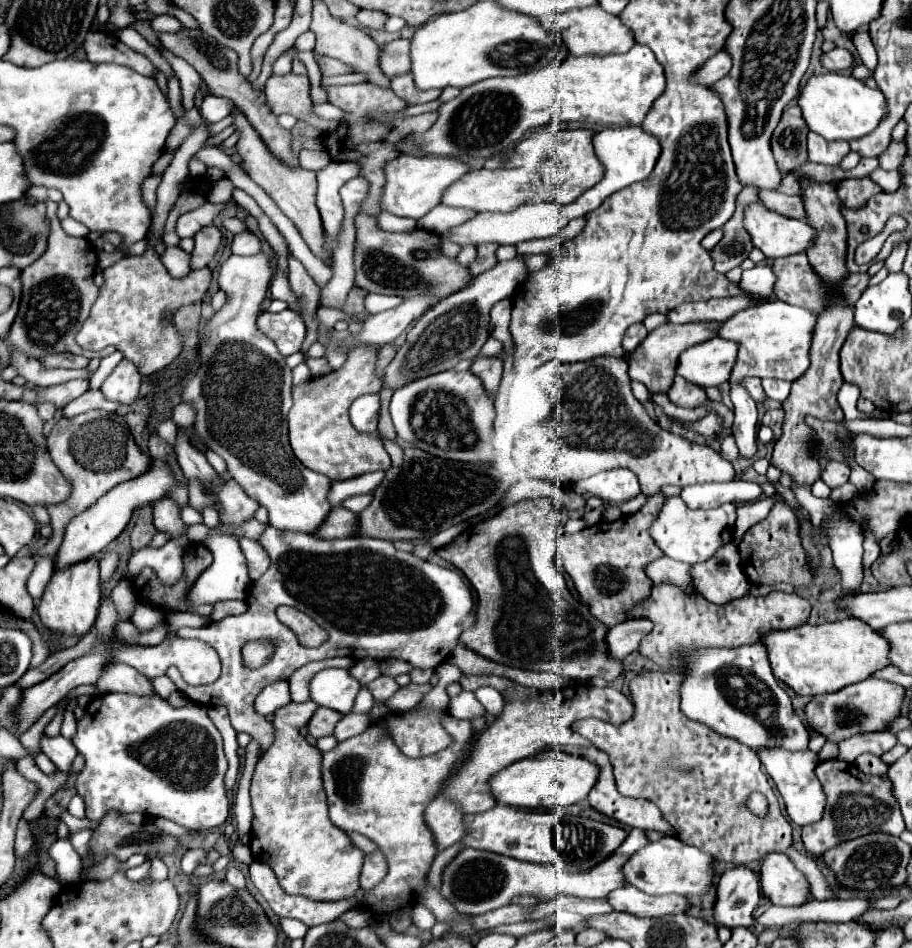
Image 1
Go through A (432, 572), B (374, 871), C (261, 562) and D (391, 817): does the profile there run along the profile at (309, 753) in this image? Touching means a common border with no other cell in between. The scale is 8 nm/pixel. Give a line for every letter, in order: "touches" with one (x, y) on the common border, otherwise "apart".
A: touches (274, 735)
B: touches (360, 871)
C: apart
D: touches (300, 894)

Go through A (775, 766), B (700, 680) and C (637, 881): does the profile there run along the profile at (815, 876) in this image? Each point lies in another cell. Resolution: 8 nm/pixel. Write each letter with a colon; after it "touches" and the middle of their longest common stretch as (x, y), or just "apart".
A: touches (761, 765)
B: touches (707, 724)
C: touches (695, 847)

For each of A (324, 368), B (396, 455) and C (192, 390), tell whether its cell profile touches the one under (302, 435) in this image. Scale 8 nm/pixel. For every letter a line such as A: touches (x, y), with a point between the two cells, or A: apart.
A: touches (323, 376)
B: touches (386, 451)
C: touches (292, 447)

